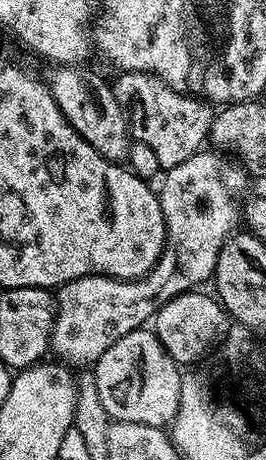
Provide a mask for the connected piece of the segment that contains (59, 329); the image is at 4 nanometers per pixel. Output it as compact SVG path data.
M199 150L194 156L189 156L184 162L180 162L180 166L169 169L161 177L162 188L157 189L158 201L162 207L164 214L164 222L166 223L166 249L162 251L162 257L158 259L158 264L146 276L140 280L117 280L111 276L85 276L84 278L76 278L72 282L63 284L56 292L56 303L54 305L54 325L50 331L50 352L53 353L61 363L67 366L75 366L74 364L86 364L82 366L93 366L98 363L98 359L104 354L104 350L108 350L108 346L112 346L112 342L120 342L120 338L124 338L124 334L136 331L137 328L149 325L153 321L154 316L163 306L170 300L176 298L178 295L183 295L185 292L197 289L200 284L206 280L209 281L214 275L217 266L217 259L220 257L220 250L224 246L227 239L239 227L240 224L240 204L234 199L238 196L238 191L245 186L248 176L240 167L237 159L231 158L227 153L221 150Z

